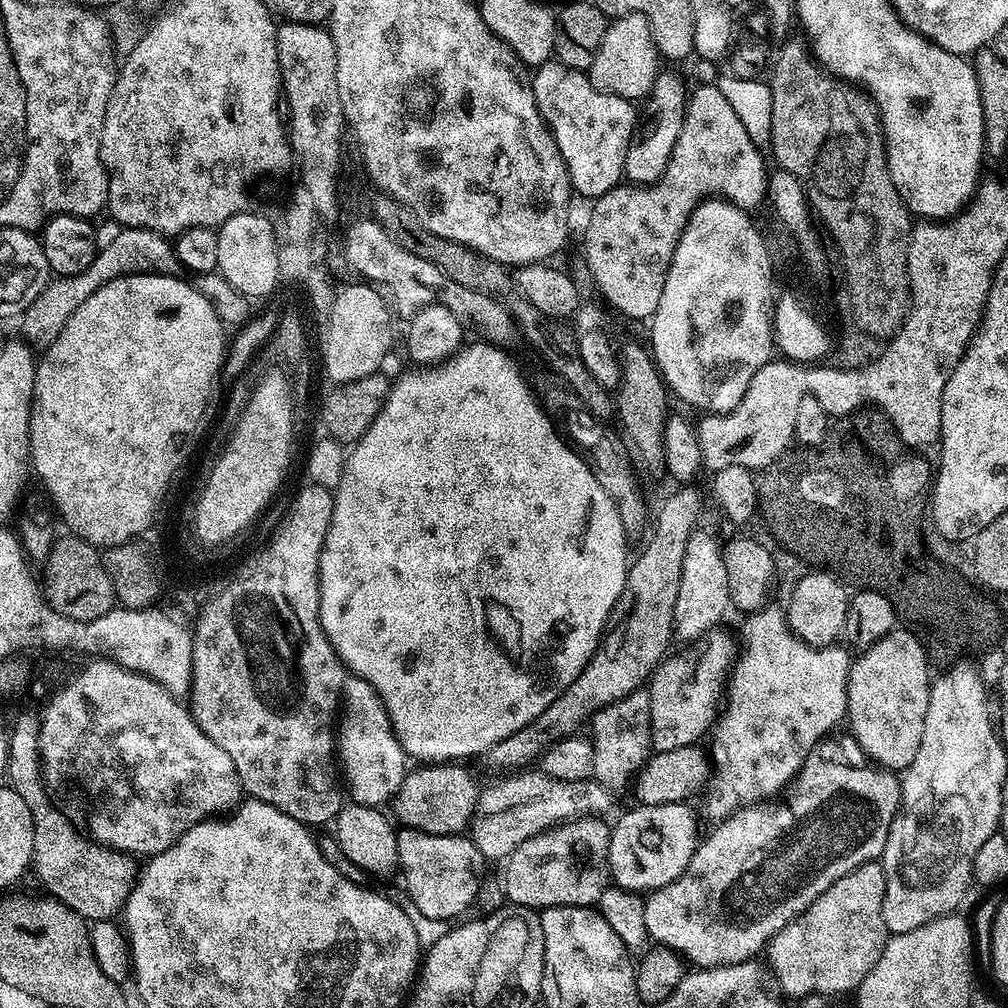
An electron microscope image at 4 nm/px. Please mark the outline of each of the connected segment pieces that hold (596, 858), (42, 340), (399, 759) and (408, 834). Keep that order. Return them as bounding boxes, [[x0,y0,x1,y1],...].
[[503,818,610,908],[19,227,181,350],[338,674,410,806],[396,827,486,921]]

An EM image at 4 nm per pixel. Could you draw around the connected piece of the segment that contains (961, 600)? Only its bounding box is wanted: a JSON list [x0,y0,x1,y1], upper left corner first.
[756,410,1004,670]

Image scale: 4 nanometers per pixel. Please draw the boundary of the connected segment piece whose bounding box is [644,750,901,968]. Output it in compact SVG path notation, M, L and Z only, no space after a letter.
M823 751L811 752L806 758L800 774L794 781L796 793L789 798L788 804L781 808L768 808L772 806L749 806L733 811L722 824L718 825L708 837L701 839L696 845L696 852L690 858L686 870L674 882L647 893L644 901L645 926L649 941L655 942L659 947L669 948L677 956L683 958L689 965L696 968L721 968L731 964L741 964L753 959L757 954L767 949L768 943L778 935L790 921L798 919L811 904L818 899L838 878L850 874L858 866L879 861L884 854L886 838L890 834L890 826L900 810L900 782L901 777L895 771L879 766L864 764L839 764L836 760L824 760Z

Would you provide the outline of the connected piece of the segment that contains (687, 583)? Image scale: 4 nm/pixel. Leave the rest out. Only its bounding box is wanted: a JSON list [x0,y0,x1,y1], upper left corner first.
[673,530,730,643]

